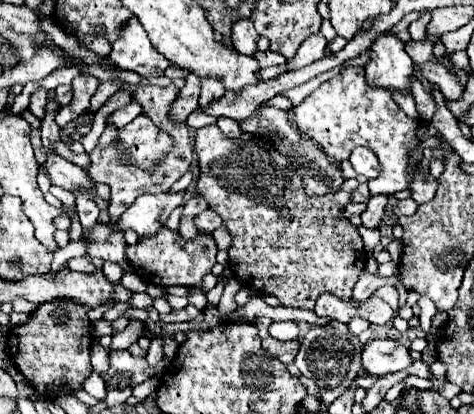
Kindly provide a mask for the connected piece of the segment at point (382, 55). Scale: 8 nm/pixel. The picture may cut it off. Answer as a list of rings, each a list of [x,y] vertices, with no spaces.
[[[381,32],[369,46],[369,62],[365,72],[371,86],[411,92],[409,76],[415,74],[413,60],[403,50],[403,42],[391,32]]]

